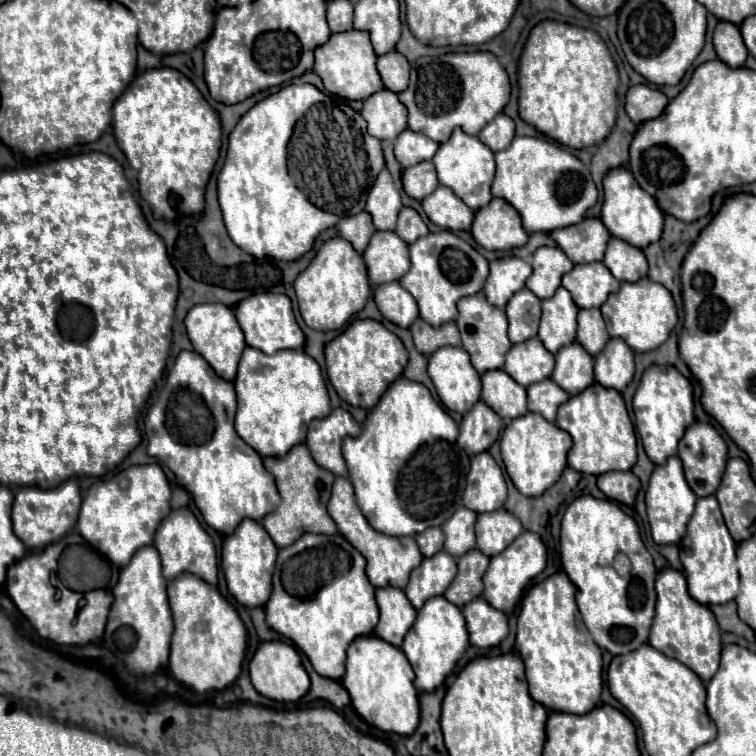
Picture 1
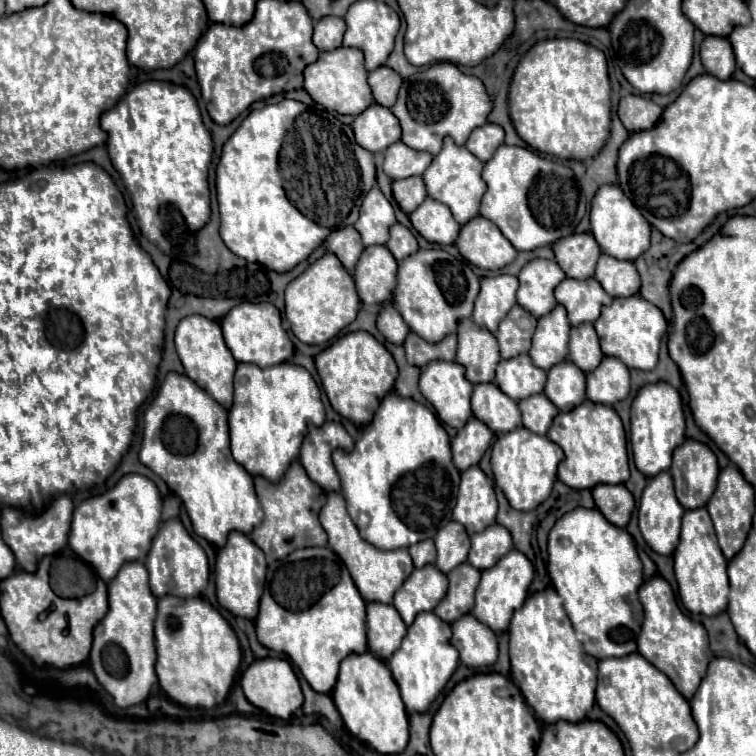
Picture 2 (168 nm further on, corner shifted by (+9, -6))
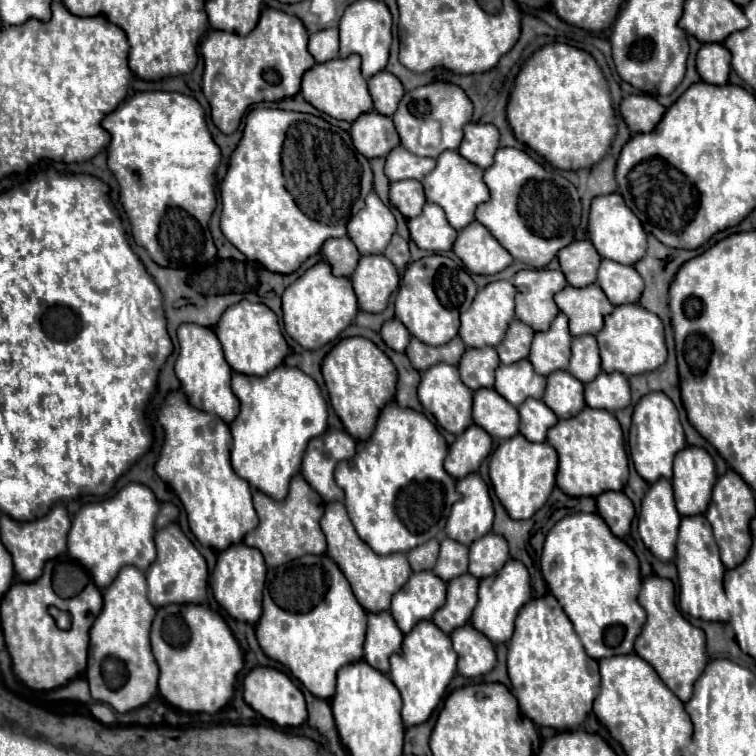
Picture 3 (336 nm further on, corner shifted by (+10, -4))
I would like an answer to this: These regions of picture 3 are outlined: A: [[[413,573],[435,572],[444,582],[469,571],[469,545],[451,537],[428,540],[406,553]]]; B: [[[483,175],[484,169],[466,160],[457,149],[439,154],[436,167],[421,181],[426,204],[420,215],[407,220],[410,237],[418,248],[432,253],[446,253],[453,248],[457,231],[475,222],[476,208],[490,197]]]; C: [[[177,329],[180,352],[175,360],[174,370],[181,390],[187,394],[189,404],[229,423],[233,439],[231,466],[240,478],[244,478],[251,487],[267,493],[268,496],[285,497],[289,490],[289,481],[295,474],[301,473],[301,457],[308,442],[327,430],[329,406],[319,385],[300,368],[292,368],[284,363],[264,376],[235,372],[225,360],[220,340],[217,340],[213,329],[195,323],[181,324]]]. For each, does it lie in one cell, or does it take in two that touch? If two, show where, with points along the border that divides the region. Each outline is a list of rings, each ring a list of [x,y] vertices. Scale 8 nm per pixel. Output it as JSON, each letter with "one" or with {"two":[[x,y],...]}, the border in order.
{"A":{"two":[[439,539],[436,560],[431,570]]},"B":{"two":[[426,201],[436,203],[443,210],[448,223],[456,231]]},"C":{"two":[[233,371],[230,374],[230,386],[239,401],[239,410],[228,422]]}}

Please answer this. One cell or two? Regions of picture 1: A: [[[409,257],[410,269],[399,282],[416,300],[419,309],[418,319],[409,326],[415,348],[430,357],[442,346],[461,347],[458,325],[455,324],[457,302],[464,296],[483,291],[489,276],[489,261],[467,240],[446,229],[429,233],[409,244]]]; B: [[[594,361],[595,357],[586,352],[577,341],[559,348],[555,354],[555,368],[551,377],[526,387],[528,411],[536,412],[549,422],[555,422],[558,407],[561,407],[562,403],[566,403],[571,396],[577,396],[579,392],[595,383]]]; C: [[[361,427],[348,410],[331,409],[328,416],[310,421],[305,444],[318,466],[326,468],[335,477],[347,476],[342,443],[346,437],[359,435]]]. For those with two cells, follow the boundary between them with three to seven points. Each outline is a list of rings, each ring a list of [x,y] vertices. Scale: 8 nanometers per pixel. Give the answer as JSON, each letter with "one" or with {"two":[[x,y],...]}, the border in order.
{"A":{"two":[[419,317],[435,326],[445,321],[454,321]]},"B":{"two":[[551,377],[560,386],[570,396]]},"C":"one"}

